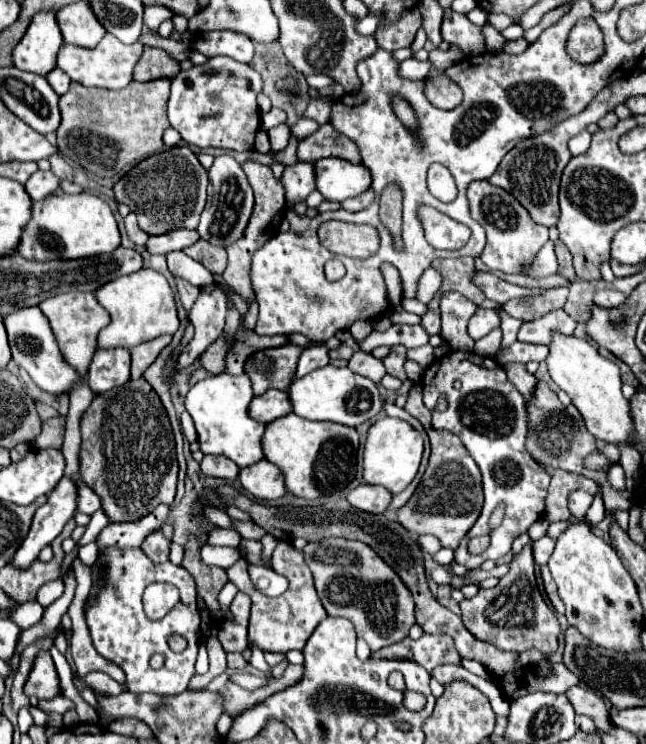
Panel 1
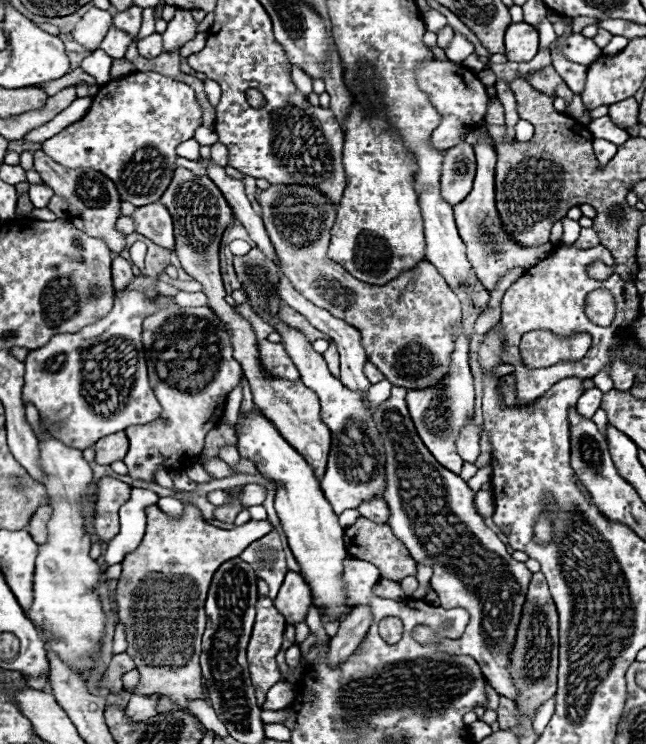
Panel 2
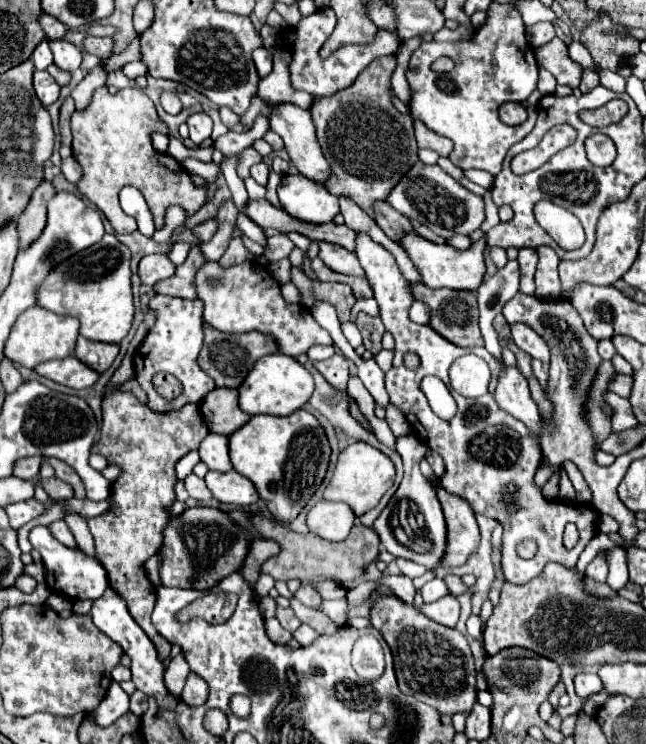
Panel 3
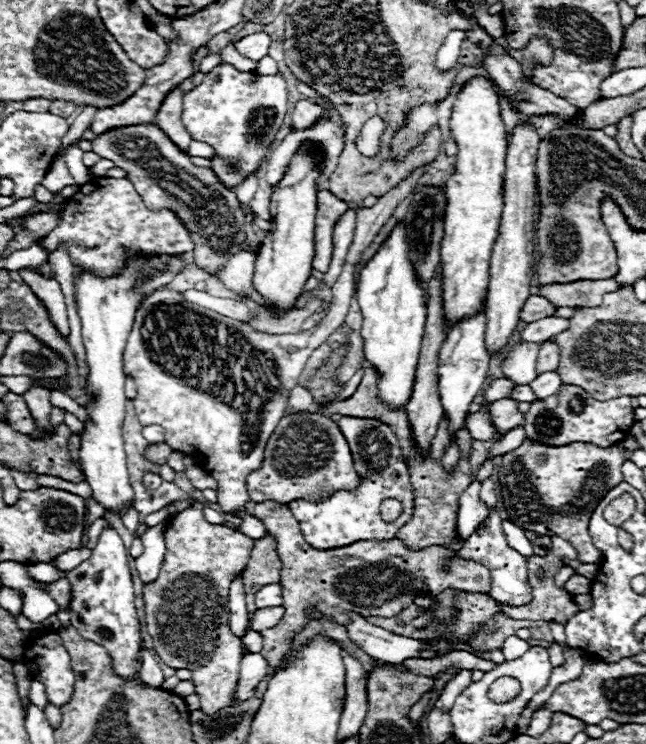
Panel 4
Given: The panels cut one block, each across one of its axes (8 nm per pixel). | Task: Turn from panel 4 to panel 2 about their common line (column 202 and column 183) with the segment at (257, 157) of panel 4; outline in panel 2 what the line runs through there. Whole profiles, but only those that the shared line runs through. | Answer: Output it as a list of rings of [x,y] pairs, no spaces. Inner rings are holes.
[[[134,72],[120,80],[104,84],[100,92],[94,96],[88,114],[72,126],[64,128],[60,134],[48,138],[42,144],[42,150],[66,168],[92,168],[104,172],[104,176],[108,176],[116,184],[120,200],[140,206],[152,204],[152,200],[160,200],[160,196],[172,182],[176,170],[178,144],[194,138],[196,128],[200,126],[202,106],[196,100],[196,92],[188,84],[184,84],[182,80],[162,76],[158,72]]]

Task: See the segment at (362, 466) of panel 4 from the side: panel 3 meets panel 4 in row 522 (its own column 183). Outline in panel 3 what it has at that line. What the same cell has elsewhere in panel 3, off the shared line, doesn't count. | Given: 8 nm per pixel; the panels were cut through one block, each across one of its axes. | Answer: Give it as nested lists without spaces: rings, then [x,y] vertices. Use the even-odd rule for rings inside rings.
[[[156,294],[150,302],[150,310],[156,310],[158,320],[134,356],[134,372],[136,372],[136,380],[148,394],[150,410],[168,414],[172,410],[182,408],[188,402],[200,402],[214,388],[214,380],[208,374],[204,374],[196,362],[200,348],[202,348],[202,338],[204,338],[204,334],[202,334],[202,302]],[[158,372],[176,376],[178,382],[182,384],[182,394],[176,396],[174,400],[164,400],[152,386],[152,378]]]

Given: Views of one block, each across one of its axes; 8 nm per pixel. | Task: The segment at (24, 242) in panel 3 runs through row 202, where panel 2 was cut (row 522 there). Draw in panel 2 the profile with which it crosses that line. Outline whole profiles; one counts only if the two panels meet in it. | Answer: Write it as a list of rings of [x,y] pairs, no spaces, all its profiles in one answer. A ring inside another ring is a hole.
[[[40,506],[40,508],[34,512],[34,516],[30,518],[28,526],[26,526],[26,530],[34,536],[34,542],[38,542],[38,544],[44,544],[44,542],[48,540],[48,530],[46,530],[46,526],[48,526],[50,514],[52,514],[52,508],[50,508],[50,506]]]

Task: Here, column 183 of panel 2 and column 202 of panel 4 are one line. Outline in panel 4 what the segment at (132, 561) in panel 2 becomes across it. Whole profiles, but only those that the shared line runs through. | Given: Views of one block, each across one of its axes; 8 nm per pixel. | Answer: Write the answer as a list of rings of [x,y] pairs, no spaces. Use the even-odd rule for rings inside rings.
[[[194,504],[174,516],[168,518],[166,530],[166,558],[160,568],[160,576],[144,584],[144,612],[146,612],[146,632],[152,636],[156,654],[164,660],[170,668],[186,668],[192,672],[192,682],[196,686],[196,694],[200,696],[200,710],[214,714],[220,708],[232,704],[230,696],[238,680],[240,672],[240,660],[242,660],[242,648],[240,638],[236,638],[228,628],[228,590],[232,580],[242,574],[248,566],[250,552],[254,546],[254,540],[242,534],[240,530],[208,524],[202,516],[200,504]]]

